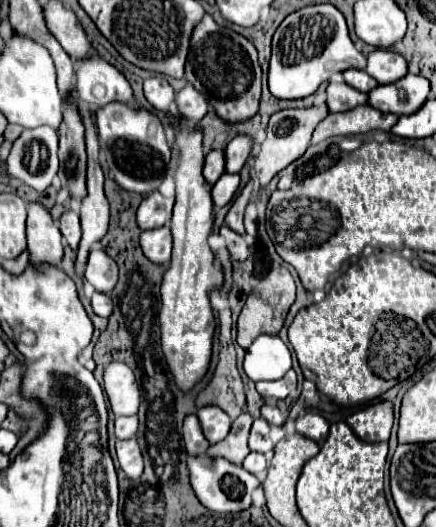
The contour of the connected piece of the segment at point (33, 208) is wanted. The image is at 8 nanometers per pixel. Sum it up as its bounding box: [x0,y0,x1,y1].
[28,201,62,265]

